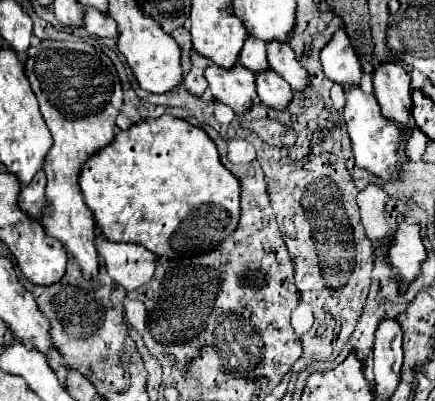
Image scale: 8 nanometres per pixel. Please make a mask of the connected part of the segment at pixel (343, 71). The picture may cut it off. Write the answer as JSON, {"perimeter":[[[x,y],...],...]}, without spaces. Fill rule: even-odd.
{"perimeter":[[[344,28],[336,30],[332,40],[320,52],[320,62],[324,66],[324,74],[342,84],[342,86],[358,86],[362,68]]]}

